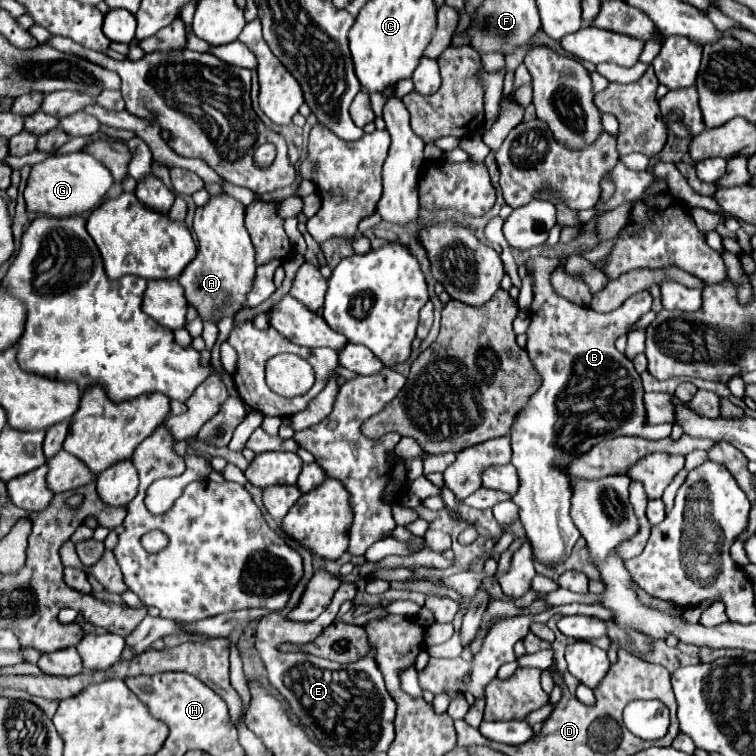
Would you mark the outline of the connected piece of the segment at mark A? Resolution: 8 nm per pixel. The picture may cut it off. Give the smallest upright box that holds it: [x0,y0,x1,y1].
[179,192,255,322]

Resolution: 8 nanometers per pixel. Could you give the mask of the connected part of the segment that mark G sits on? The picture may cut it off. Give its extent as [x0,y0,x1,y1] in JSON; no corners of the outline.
[23,150,113,218]

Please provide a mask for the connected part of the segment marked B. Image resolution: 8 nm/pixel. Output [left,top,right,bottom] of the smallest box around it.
[511,256,671,566]

